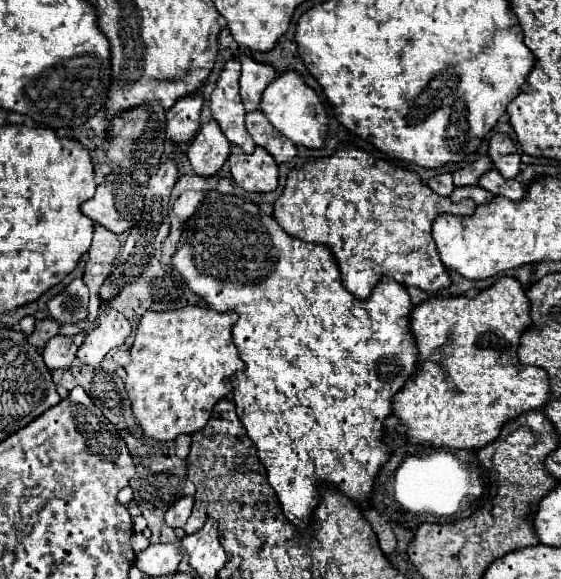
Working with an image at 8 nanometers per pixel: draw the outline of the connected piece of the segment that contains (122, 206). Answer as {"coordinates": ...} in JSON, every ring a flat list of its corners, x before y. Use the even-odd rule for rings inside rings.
{"coordinates":[[112,172,98,184,96,194,82,204,82,214,114,234,130,230,142,216,144,196,130,174]]}

